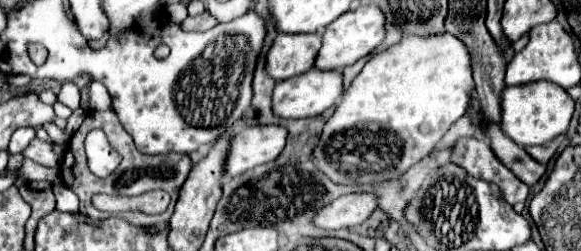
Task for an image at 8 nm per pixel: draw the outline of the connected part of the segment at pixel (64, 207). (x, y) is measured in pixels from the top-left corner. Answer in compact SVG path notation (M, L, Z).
M55 185L53 193L57 197L57 211L65 211L65 213L77 213L79 211L79 199L75 197L75 193L71 193L71 189L67 189L65 185Z

